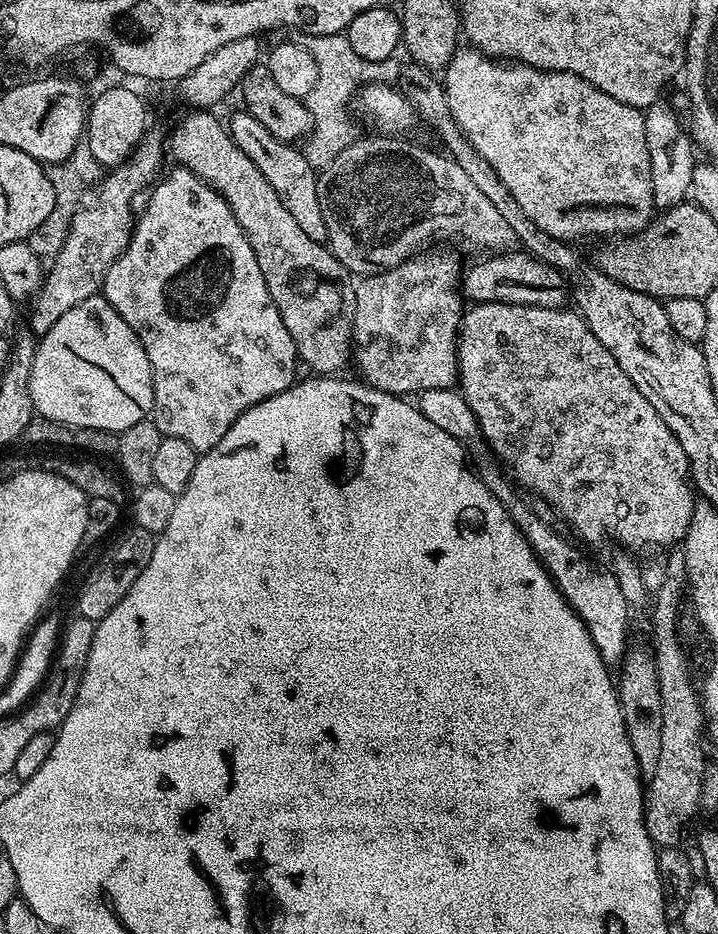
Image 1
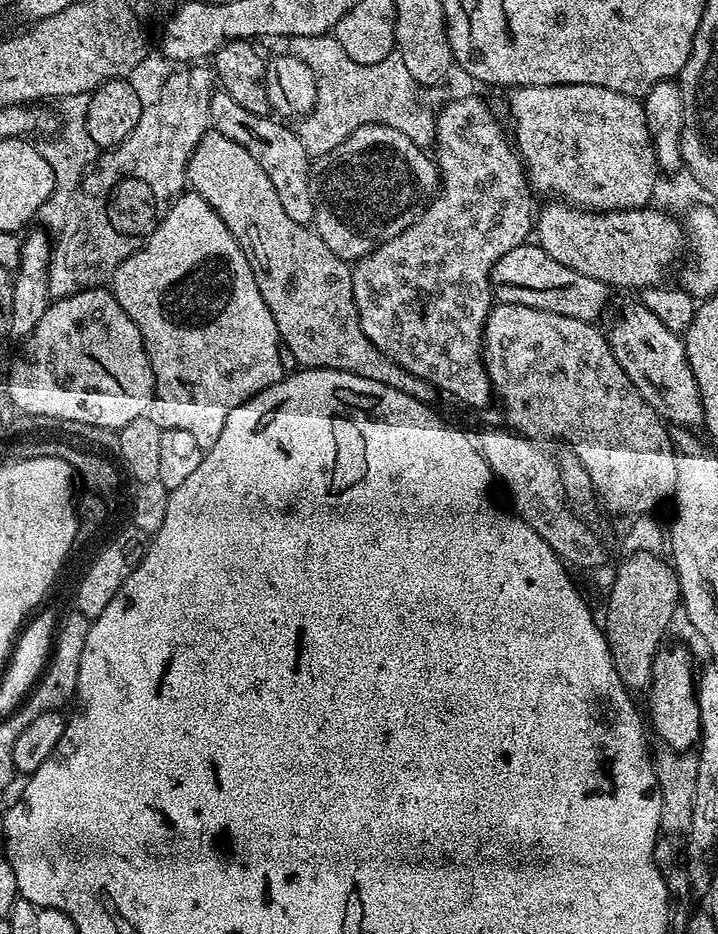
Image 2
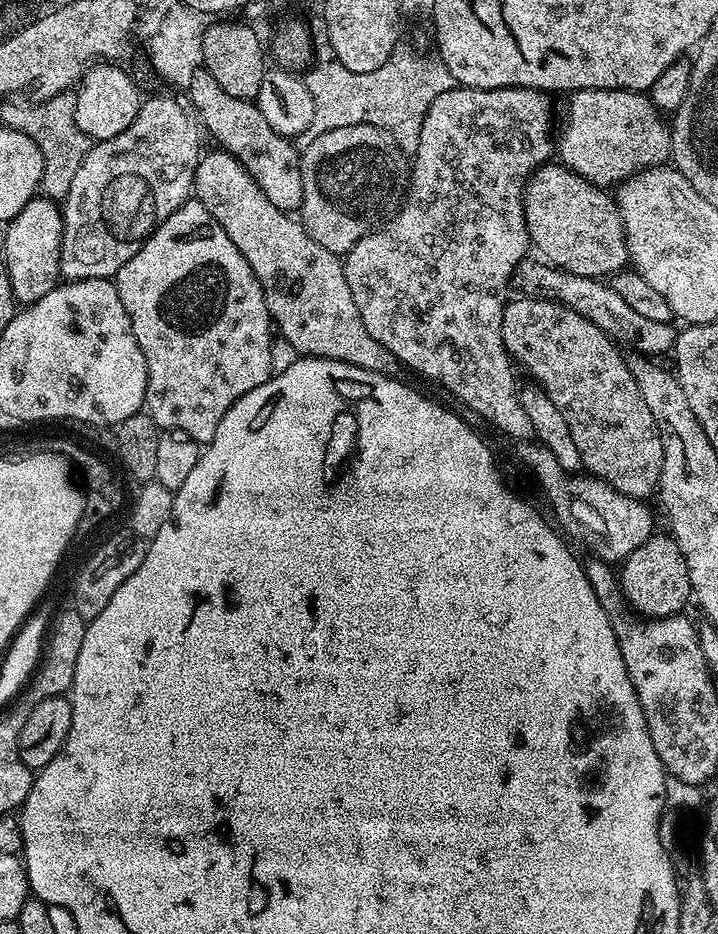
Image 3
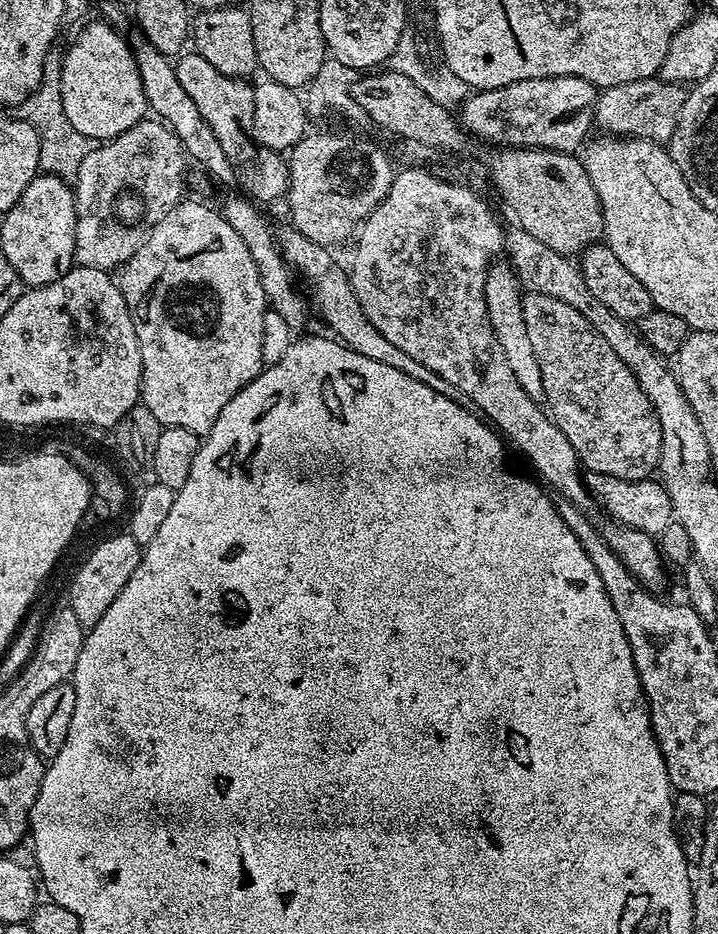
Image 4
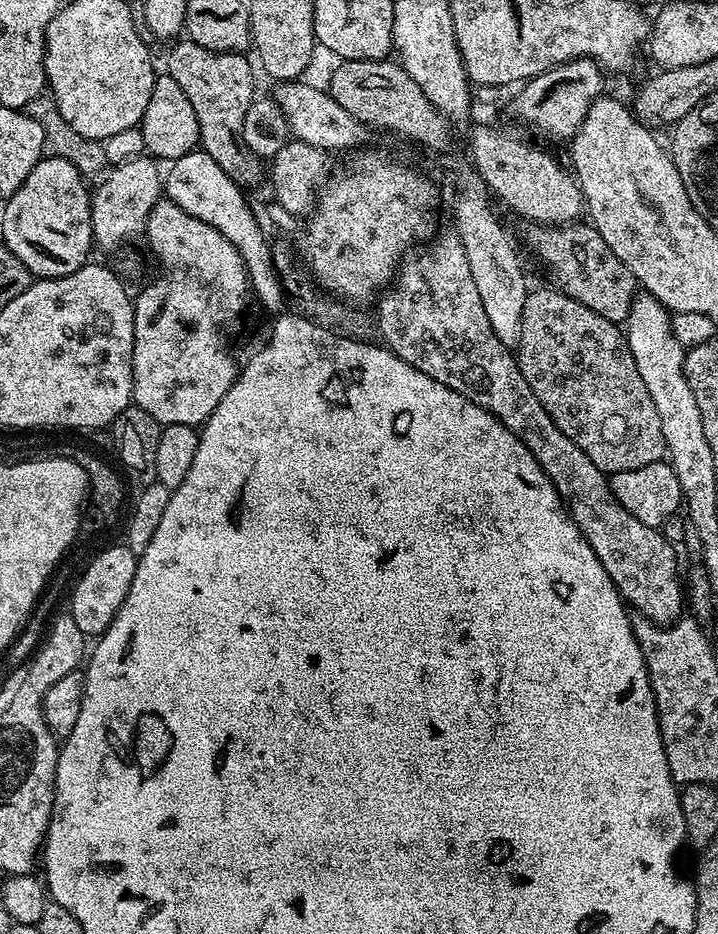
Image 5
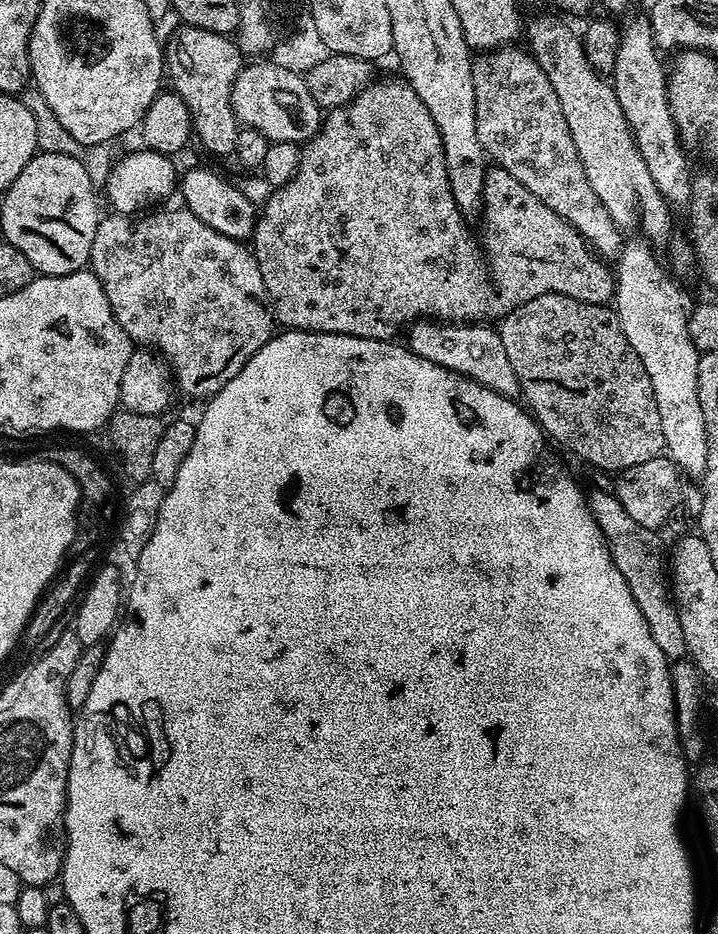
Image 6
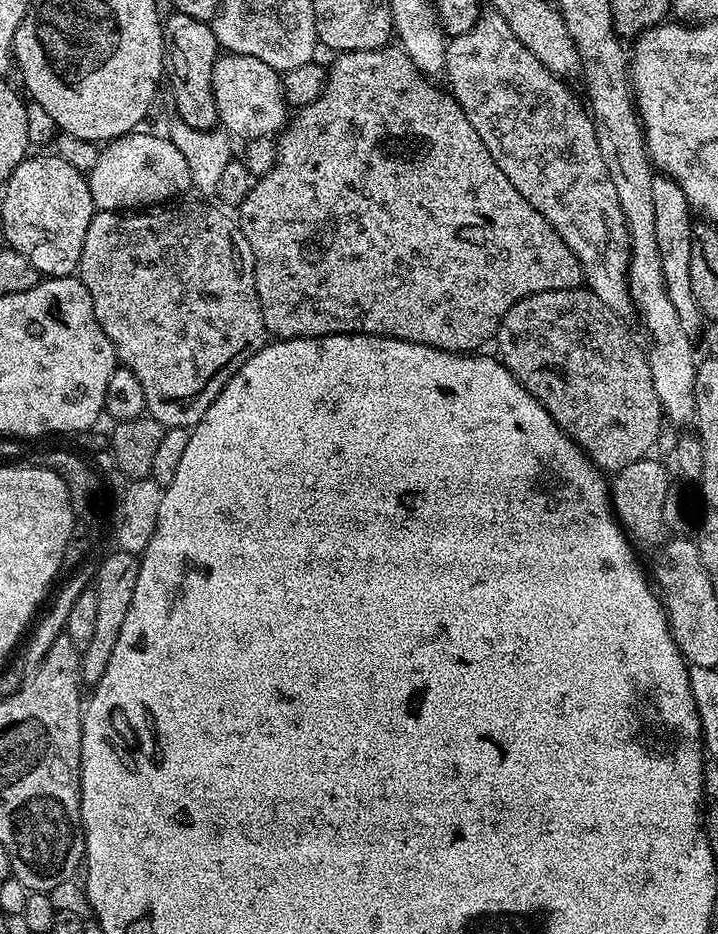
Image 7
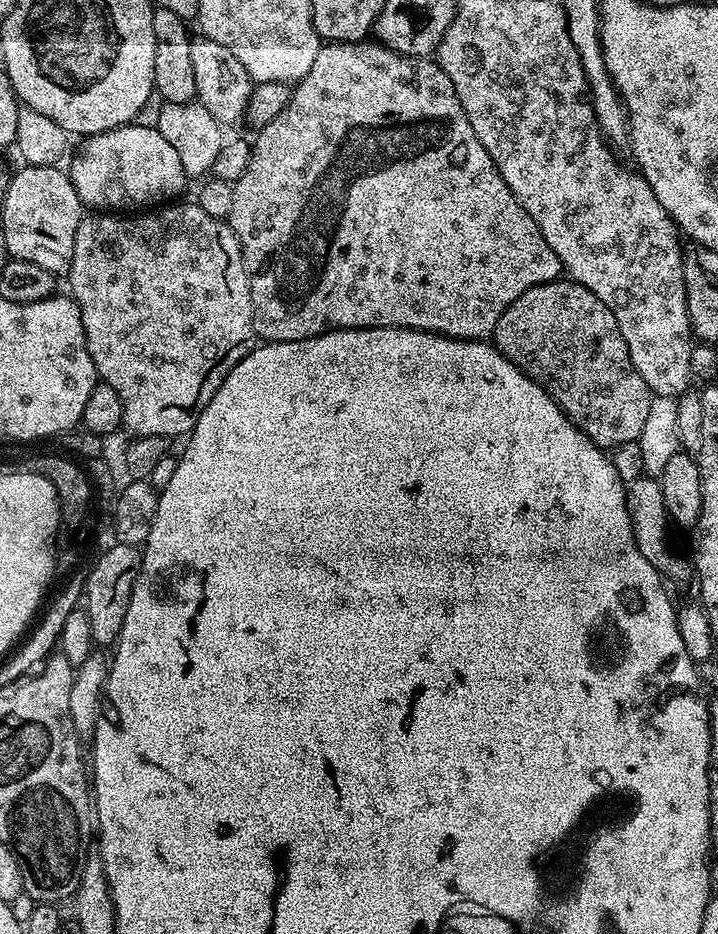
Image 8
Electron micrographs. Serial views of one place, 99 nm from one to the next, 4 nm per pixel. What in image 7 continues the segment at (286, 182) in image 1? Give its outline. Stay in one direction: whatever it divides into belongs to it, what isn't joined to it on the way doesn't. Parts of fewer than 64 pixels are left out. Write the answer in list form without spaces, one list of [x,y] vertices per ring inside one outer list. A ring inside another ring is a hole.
[[[173,11],[172,16],[165,15],[162,20],[164,29],[164,76],[166,84],[172,87],[172,96],[176,99],[178,120],[192,126],[195,130],[211,131],[219,121],[215,108],[215,92],[211,86],[214,66],[221,55],[220,43],[212,32],[211,23],[190,18],[190,14]]]

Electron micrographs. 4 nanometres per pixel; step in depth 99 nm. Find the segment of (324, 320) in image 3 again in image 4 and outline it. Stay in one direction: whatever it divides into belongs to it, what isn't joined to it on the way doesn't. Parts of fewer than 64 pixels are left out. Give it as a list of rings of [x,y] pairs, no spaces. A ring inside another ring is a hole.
[[[235,195],[222,205],[226,222],[230,222],[230,226],[234,226],[234,230],[238,230],[242,242],[246,242],[246,250],[250,250],[250,258],[254,258],[254,266],[258,266],[258,278],[262,278],[262,290],[264,297],[268,300],[269,309],[280,315],[282,323],[289,324],[292,328],[300,328],[308,314],[310,316],[310,308],[302,295],[301,289],[296,289],[296,284],[298,286],[297,277],[287,261],[284,260],[283,254],[276,244],[273,225],[268,225],[267,218],[260,213],[263,211],[247,196]]]

